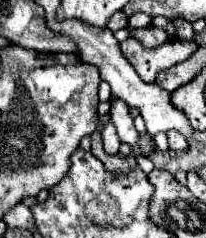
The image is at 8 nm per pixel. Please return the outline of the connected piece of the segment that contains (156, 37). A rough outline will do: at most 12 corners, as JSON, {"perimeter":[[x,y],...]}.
{"perimeter":[[128,28],[132,38],[138,38],[146,48],[158,48],[170,42],[166,30],[156,28],[134,30]]}

